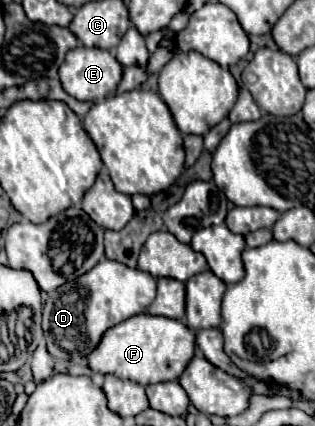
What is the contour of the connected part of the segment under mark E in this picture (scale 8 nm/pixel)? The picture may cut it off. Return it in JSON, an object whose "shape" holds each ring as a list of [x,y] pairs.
{"shape":[[[77,46],[77,48],[69,50],[65,62],[61,64],[59,78],[61,78],[63,90],[69,96],[73,96],[81,102],[101,102],[103,98],[117,92],[117,86],[123,78],[123,66],[117,62],[117,58],[109,50]]]}

